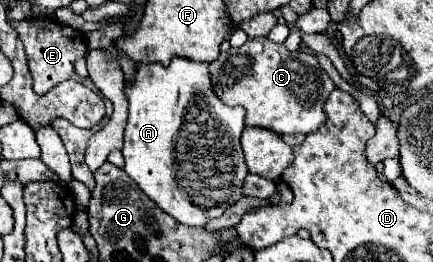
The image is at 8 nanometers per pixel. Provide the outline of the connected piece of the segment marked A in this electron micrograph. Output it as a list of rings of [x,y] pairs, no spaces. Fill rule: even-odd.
[[[174,58],[168,68],[162,64],[136,66],[136,82],[126,86],[130,116],[124,132],[124,172],[144,190],[166,214],[186,226],[204,226],[242,198],[242,182],[248,174],[240,146],[244,110],[226,106],[214,92],[208,64]]]

